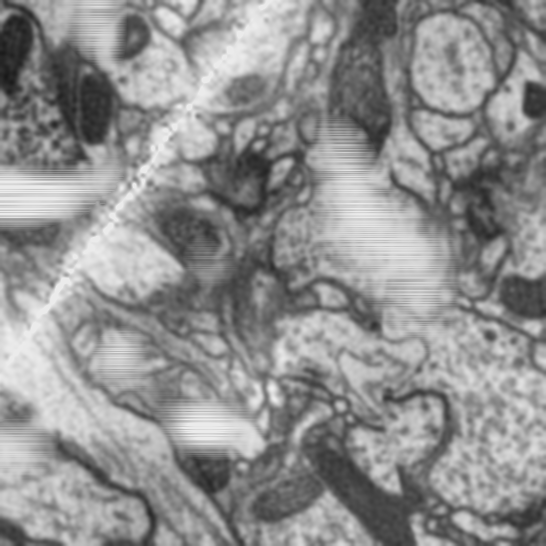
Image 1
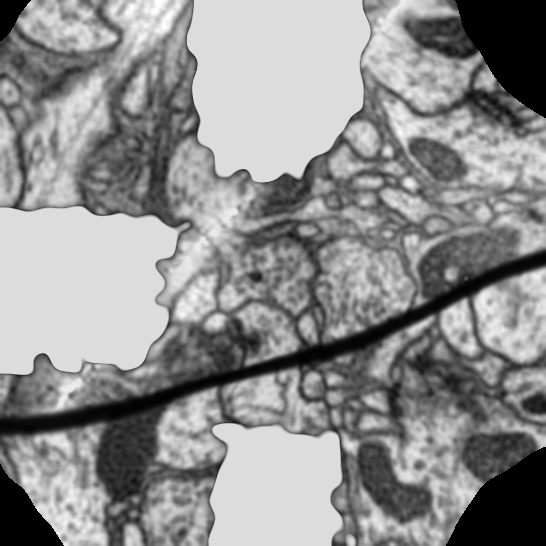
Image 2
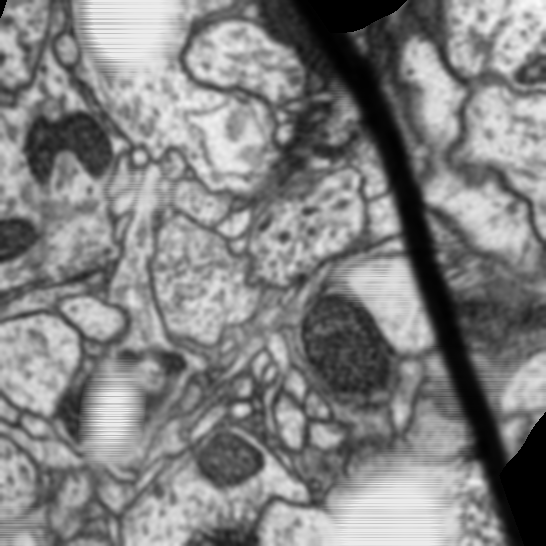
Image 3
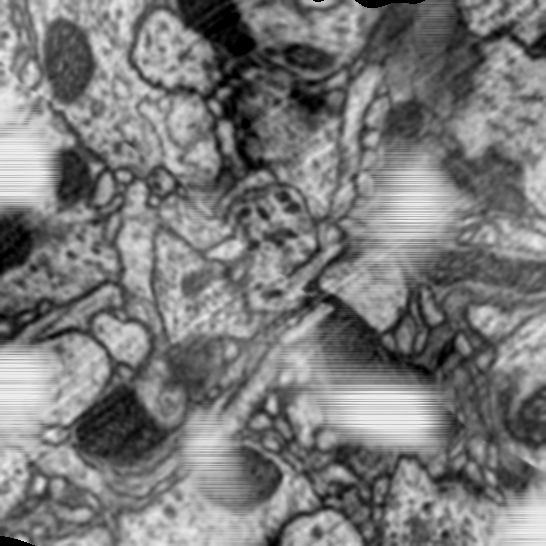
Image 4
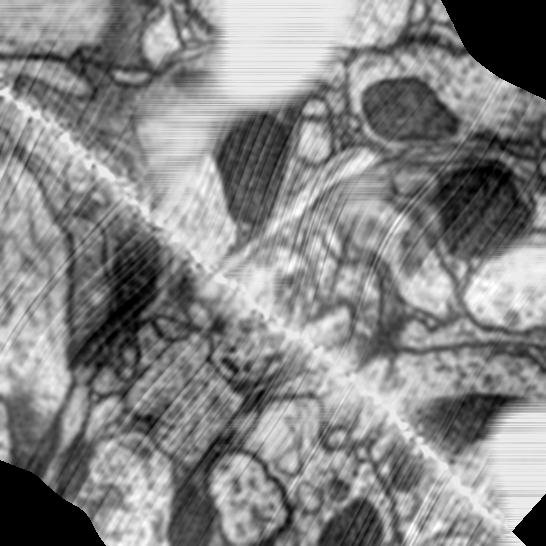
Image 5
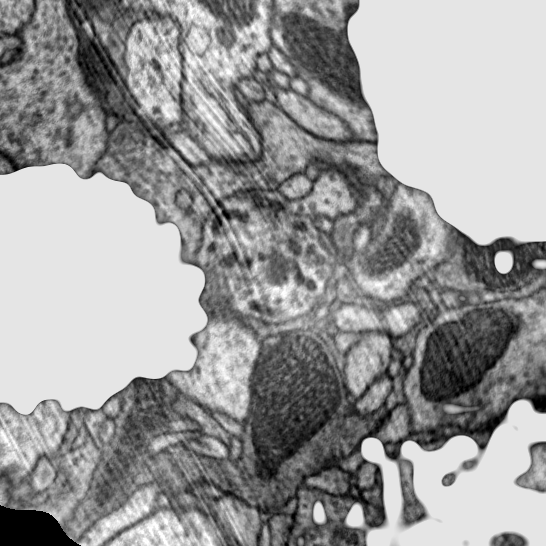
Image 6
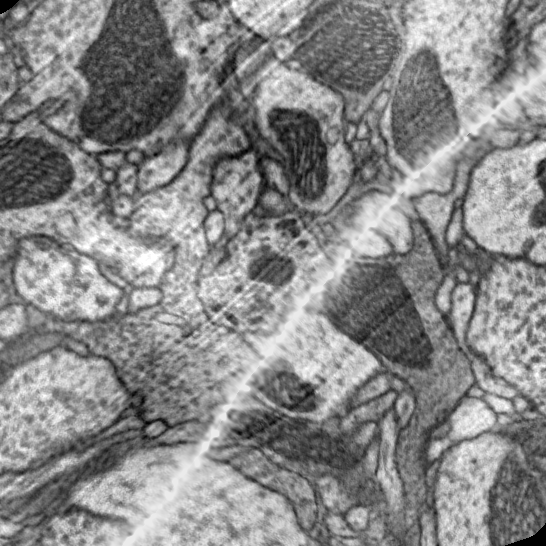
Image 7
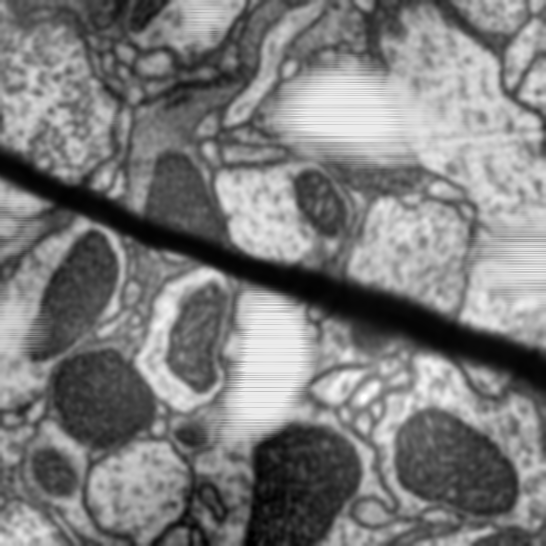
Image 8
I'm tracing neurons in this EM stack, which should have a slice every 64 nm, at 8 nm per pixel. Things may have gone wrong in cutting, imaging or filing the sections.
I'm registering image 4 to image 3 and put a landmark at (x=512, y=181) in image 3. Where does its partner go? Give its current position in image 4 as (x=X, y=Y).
(x=511, y=148)

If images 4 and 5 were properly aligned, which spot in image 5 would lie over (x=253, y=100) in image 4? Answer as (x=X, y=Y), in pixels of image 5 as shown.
(x=199, y=433)

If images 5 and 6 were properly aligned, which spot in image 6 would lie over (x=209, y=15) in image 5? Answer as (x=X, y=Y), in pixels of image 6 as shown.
(x=290, y=544)

